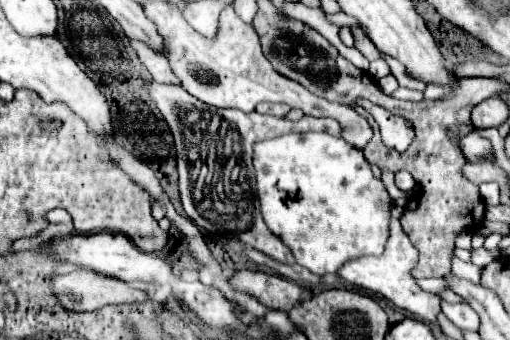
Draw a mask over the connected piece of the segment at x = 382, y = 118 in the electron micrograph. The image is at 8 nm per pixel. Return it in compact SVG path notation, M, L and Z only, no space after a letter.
M380 109L380 113L374 113L378 125L380 125L380 133L382 133L382 141L396 149L396 151L402 151L406 149L406 145L410 145L412 137L414 137L414 131L406 125L406 121L400 117L400 115L392 115L390 111L386 109Z

